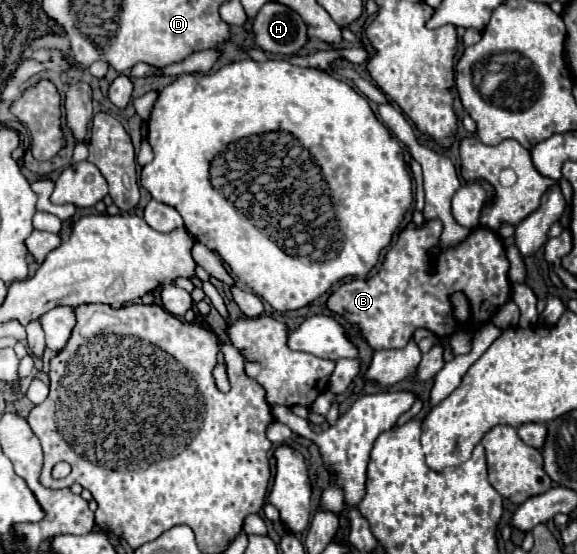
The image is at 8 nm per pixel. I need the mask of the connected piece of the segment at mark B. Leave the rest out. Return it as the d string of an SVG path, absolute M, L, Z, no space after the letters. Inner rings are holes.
M424 220L422 226L408 222L400 230L396 244L386 252L376 276L354 278L338 286L328 296L326 308L356 326L360 338L364 338L372 350L404 348L416 328L426 328L438 338L450 338L456 332L476 334L492 320L492 314L510 300L512 282L508 278L510 264L504 246L494 230L478 226L458 246L448 246L442 248L440 254L434 254L432 250L440 246L440 234L440 220ZM456 292L462 292L470 304L470 318L464 324L454 318L450 298Z

